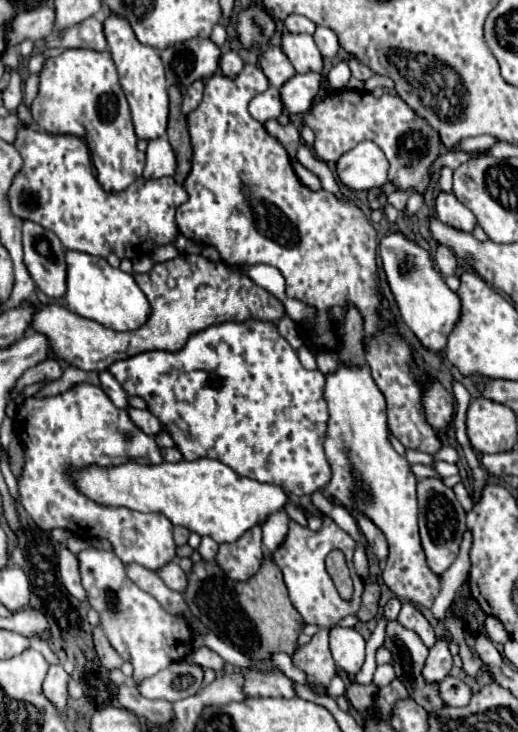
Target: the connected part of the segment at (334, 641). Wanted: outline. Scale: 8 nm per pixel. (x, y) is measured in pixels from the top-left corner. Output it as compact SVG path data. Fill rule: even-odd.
M352 627L330 629L330 653L336 665L346 673L358 673L364 663L364 637Z

